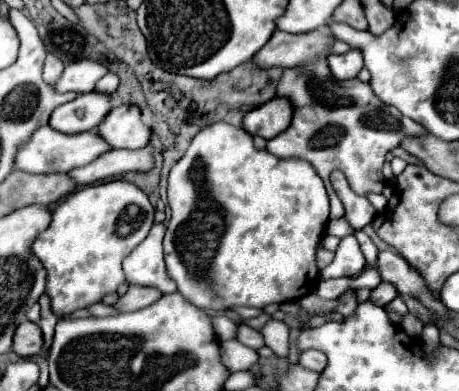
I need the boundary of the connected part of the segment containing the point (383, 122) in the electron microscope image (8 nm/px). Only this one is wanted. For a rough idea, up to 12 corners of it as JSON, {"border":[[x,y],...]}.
{"border":[[284,68],[290,128],[268,140],[330,184],[380,194],[386,152],[424,136],[358,78]]}

